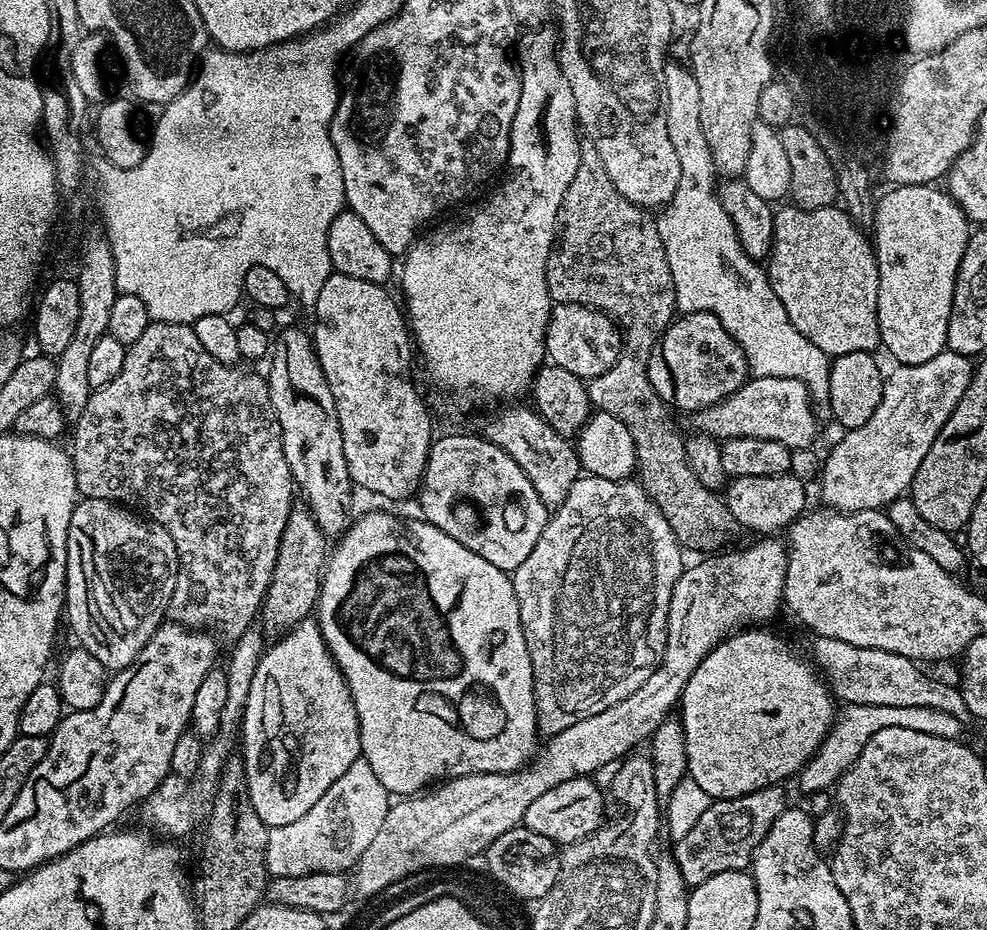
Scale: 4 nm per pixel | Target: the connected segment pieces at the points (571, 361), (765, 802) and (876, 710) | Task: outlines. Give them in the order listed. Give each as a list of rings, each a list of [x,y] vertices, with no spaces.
[[[556,304],[548,319],[548,333],[544,339],[544,346],[547,359],[551,363],[562,366],[562,370],[570,370],[570,374],[587,382],[596,376],[606,374],[606,370],[610,370],[614,366],[614,362],[620,357],[622,332],[616,321],[604,312],[587,308],[581,304]]]
[[[773,786],[738,798],[713,800],[712,805],[702,813],[702,818],[698,818],[696,825],[686,834],[686,838],[675,841],[676,862],[685,882],[695,886],[726,870],[747,869],[762,838],[770,834],[770,826],[774,826],[778,814],[784,812],[786,801],[782,789]]]
[[[849,704],[837,715],[832,729],[821,739],[820,748],[817,750],[816,755],[811,756],[808,763],[800,769],[798,781],[800,780],[800,788],[804,791],[803,793],[829,791],[836,781],[843,776],[846,769],[855,762],[858,754],[862,754],[866,742],[870,742],[870,738],[874,738],[874,734],[878,734],[878,730],[886,730],[886,726],[906,726],[906,730],[922,730],[922,734],[934,734],[938,738],[950,738],[951,740],[957,739],[961,735],[960,730],[962,730],[962,723],[958,718],[954,718],[948,713],[936,712],[930,708],[891,708],[890,706]]]

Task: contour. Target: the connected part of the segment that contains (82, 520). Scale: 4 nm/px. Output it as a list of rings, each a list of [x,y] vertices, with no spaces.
[[[81,499],[74,506],[74,514],[70,514],[70,530],[68,531],[68,584],[64,588],[66,597],[66,624],[72,627],[72,632],[77,636],[79,647],[86,649],[109,673],[121,672],[126,666],[130,666],[136,660],[136,655],[150,642],[150,638],[161,624],[165,623],[168,603],[174,594],[174,582],[176,581],[176,571],[178,570],[178,554],[174,546],[174,538],[166,534],[166,530],[160,524],[153,524],[151,520],[127,507],[114,504],[110,500],[90,500]]]

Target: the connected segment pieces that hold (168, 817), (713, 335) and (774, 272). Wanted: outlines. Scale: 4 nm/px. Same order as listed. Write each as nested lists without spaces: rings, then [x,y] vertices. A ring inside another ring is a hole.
[[[253,626],[247,628],[235,640],[231,648],[232,653],[228,656],[228,664],[226,663],[228,685],[222,706],[220,731],[207,741],[202,754],[202,762],[198,766],[195,776],[188,779],[175,774],[169,775],[167,781],[161,784],[158,789],[159,795],[164,795],[164,800],[159,800],[159,795],[153,794],[143,801],[144,820],[149,824],[147,827],[149,829],[157,828],[158,831],[165,832],[168,835],[165,837],[184,836],[199,820],[201,823],[205,819],[207,812],[212,808],[212,799],[216,793],[224,764],[233,755],[232,747],[235,744],[237,747],[237,737],[241,735],[244,723],[246,698],[250,694],[250,682],[254,682],[254,670],[258,670],[258,662],[266,651],[266,637],[259,627]]]
[[[709,312],[683,313],[663,332],[648,359],[650,386],[665,404],[689,414],[713,408],[738,391],[750,379],[748,368],[750,361],[743,346]]]
[[[787,206],[775,213],[776,225],[774,226],[774,238],[771,252],[766,257],[766,271],[768,281],[774,290],[774,294],[778,294],[778,302],[782,302],[782,306],[788,315],[788,323],[791,331],[796,332],[804,340],[809,340],[817,349],[817,353],[823,354],[829,358],[835,358],[842,354],[850,354],[851,352],[870,352],[875,353],[881,347],[878,322],[878,298],[879,298],[879,282],[881,280],[881,265],[876,262],[876,256],[872,253],[872,244],[864,237],[865,229],[861,227],[857,221],[854,221],[847,215],[843,208],[819,208],[818,210],[806,210],[805,208],[797,208],[795,206]]]

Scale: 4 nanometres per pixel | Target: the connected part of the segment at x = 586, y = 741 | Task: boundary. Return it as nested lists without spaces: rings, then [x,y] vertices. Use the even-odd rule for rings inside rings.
[[[768,536],[759,540],[738,552],[726,552],[722,556],[712,556],[709,560],[704,560],[701,564],[689,563],[685,567],[684,572],[678,578],[678,582],[674,582],[674,594],[670,594],[670,614],[668,615],[668,633],[666,634],[666,646],[664,647],[664,653],[660,659],[660,663],[656,665],[656,669],[650,674],[650,678],[645,682],[638,690],[634,690],[634,694],[630,694],[630,698],[626,698],[622,702],[614,702],[614,706],[610,706],[606,710],[602,710],[602,714],[594,714],[590,718],[582,718],[582,722],[574,722],[574,726],[566,726],[566,730],[562,730],[556,736],[547,737],[546,743],[543,745],[542,751],[523,768],[519,768],[517,772],[495,772],[494,774],[470,774],[469,776],[453,776],[445,779],[437,792],[429,791],[427,794],[417,794],[407,798],[400,798],[395,801],[389,807],[386,814],[386,822],[382,822],[382,827],[378,830],[377,836],[374,838],[374,842],[370,842],[370,846],[366,846],[366,850],[360,855],[359,860],[354,865],[354,873],[356,872],[356,880],[354,876],[354,892],[360,896],[376,896],[379,892],[387,890],[391,884],[396,884],[399,880],[404,880],[407,876],[412,876],[415,872],[424,872],[427,868],[452,868],[455,864],[464,864],[471,856],[476,856],[483,853],[492,843],[499,838],[502,834],[506,834],[506,830],[517,827],[523,821],[526,810],[529,809],[530,804],[534,802],[536,798],[541,797],[548,790],[553,790],[559,783],[566,782],[568,779],[578,779],[580,777],[591,777],[598,770],[602,770],[602,766],[607,764],[615,765],[617,762],[623,761],[625,757],[629,755],[640,743],[647,741],[658,726],[669,719],[673,715],[672,707],[681,703],[684,695],[684,687],[686,682],[690,682],[690,678],[694,674],[694,670],[698,670],[698,666],[702,662],[702,658],[706,658],[706,654],[710,654],[710,650],[714,650],[716,646],[722,643],[726,637],[731,636],[732,633],[741,631],[749,626],[760,626],[769,623],[768,620],[772,619],[776,614],[776,609],[783,605],[784,586],[786,570],[788,569],[788,551],[785,543],[778,538]]]

